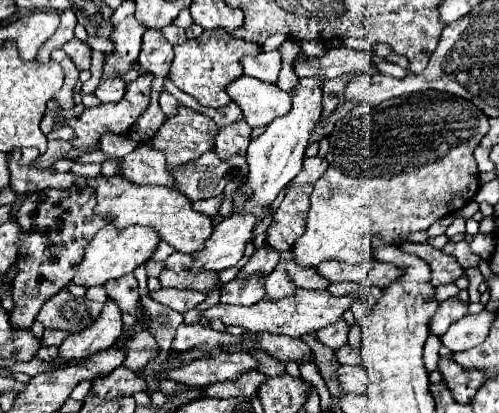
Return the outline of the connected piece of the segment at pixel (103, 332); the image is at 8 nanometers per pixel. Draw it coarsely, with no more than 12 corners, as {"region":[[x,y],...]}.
{"region":[[107,298],[99,318],[59,347],[55,366],[107,350],[123,330],[121,310]]}

